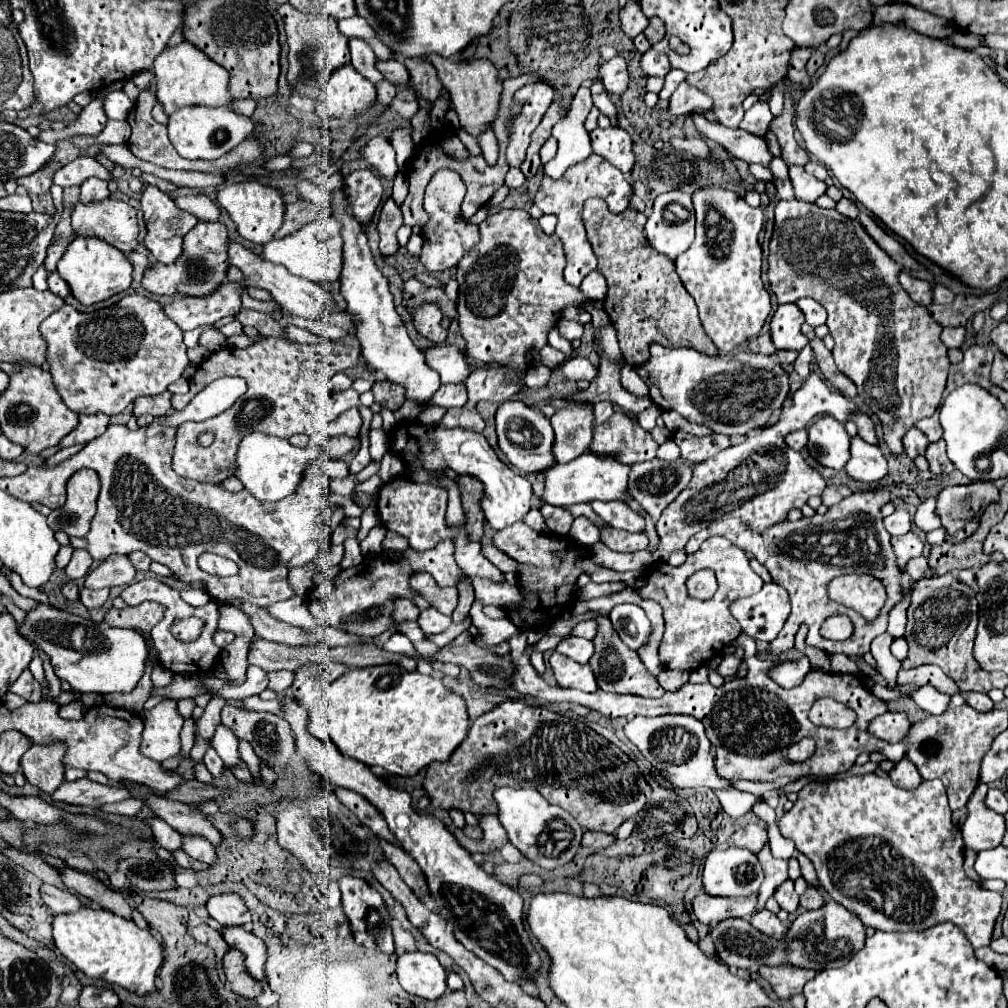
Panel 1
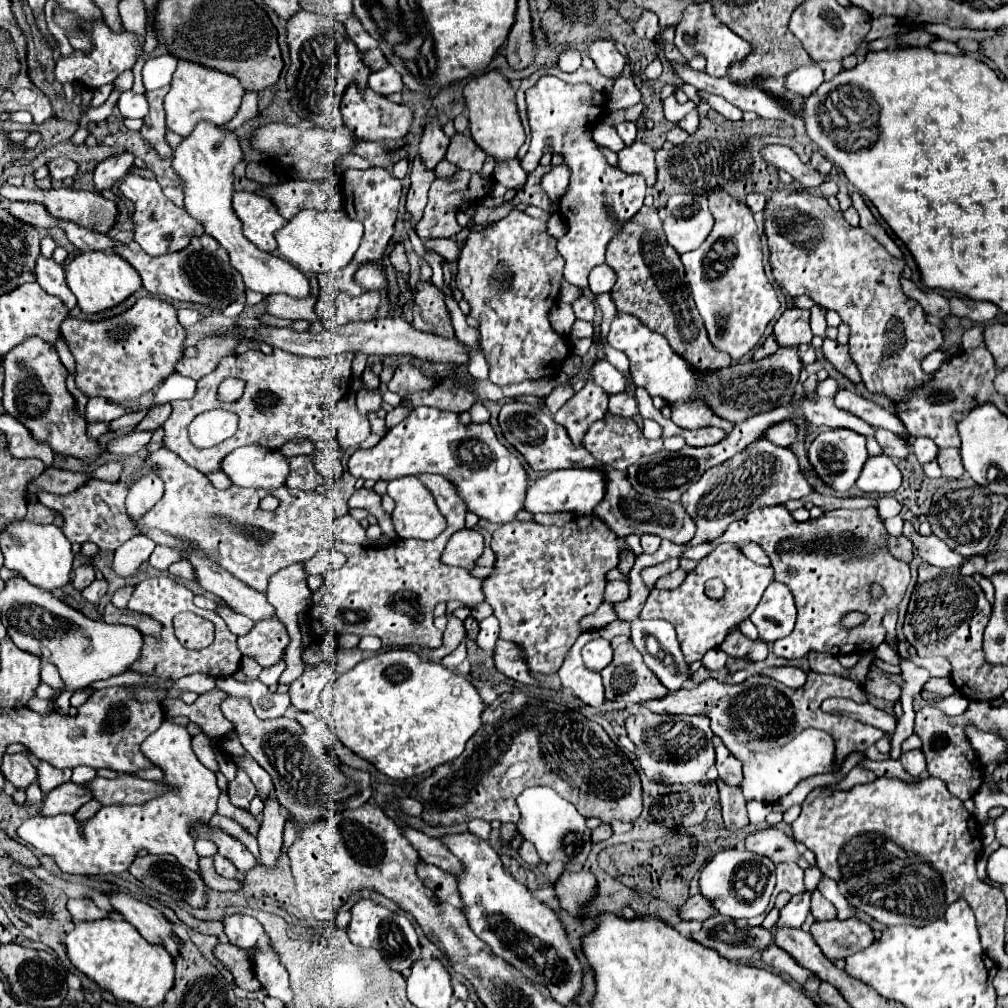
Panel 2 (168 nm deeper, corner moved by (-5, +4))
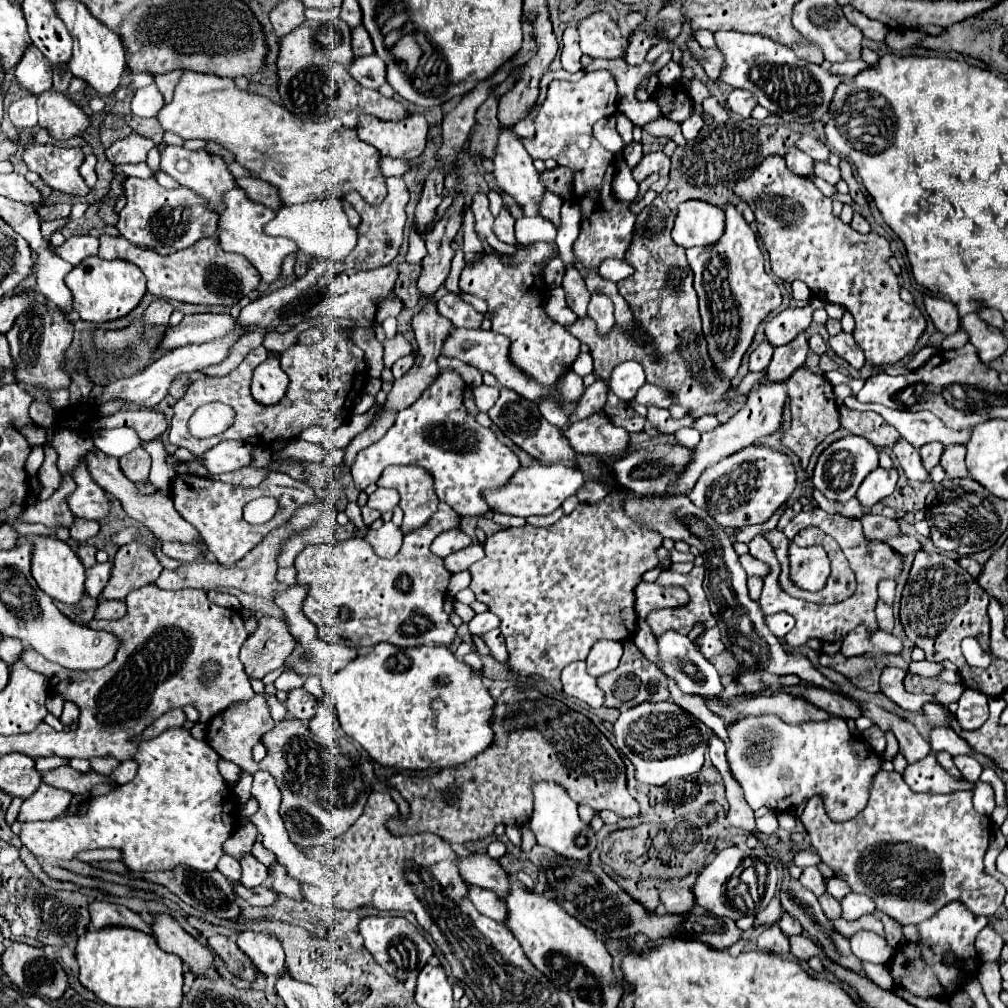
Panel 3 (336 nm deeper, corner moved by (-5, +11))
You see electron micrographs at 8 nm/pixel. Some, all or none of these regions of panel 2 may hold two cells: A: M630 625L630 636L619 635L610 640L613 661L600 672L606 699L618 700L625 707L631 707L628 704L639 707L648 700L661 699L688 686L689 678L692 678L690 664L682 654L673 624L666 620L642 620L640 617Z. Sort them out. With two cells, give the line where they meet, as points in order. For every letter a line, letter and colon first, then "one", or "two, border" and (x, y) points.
A: two, border (630, 636), (630, 640), (643, 658), (644, 664), (670, 692)

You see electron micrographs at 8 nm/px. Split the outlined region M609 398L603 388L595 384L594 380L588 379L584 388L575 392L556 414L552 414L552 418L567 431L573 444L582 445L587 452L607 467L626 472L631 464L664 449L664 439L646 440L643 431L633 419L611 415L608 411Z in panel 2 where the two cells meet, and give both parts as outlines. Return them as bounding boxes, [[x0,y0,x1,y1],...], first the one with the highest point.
[[552,379,609,445],[582,411,664,472]]

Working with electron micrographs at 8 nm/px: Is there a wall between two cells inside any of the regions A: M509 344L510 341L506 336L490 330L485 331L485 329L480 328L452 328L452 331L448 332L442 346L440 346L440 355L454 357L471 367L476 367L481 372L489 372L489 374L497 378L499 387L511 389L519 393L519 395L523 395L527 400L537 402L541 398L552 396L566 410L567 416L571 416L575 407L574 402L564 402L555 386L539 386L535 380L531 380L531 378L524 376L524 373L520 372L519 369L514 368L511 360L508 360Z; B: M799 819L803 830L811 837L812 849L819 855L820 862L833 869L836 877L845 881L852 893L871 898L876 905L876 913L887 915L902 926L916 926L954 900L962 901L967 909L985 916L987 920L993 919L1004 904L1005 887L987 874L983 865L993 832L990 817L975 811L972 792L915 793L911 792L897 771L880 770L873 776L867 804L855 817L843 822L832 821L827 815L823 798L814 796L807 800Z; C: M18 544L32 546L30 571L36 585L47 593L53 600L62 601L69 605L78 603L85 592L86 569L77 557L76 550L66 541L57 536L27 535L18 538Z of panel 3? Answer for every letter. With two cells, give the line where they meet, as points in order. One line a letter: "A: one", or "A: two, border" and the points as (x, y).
A: one
B: one
C: one

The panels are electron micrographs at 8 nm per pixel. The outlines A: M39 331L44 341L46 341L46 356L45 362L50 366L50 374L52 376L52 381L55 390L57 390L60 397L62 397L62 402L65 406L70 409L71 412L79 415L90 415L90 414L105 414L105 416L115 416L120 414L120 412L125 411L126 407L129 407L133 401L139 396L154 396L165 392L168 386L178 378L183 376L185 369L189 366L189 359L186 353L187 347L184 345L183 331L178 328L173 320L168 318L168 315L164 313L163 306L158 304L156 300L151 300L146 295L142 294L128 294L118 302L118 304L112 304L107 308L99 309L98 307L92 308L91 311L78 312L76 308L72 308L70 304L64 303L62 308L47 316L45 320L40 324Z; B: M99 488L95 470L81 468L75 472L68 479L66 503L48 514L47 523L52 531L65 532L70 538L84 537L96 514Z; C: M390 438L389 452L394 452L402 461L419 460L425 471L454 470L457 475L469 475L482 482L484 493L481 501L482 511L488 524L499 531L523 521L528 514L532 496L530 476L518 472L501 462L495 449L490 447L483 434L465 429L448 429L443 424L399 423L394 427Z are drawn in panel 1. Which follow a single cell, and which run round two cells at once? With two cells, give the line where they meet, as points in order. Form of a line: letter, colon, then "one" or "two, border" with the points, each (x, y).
A: one
B: one
C: one

